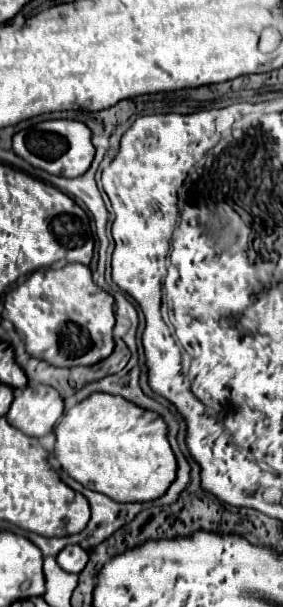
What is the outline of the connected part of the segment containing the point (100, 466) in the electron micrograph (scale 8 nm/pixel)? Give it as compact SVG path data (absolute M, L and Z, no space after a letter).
M93 393L75 407L71 407L61 421L55 427L55 457L61 463L61 467L77 479L81 485L99 491L113 501L119 503L135 503L135 501L155 501L163 497L175 481L177 473L177 459L175 453L167 441L167 423L159 413L141 409L135 403L119 397L119 395L109 395L109 393Z

